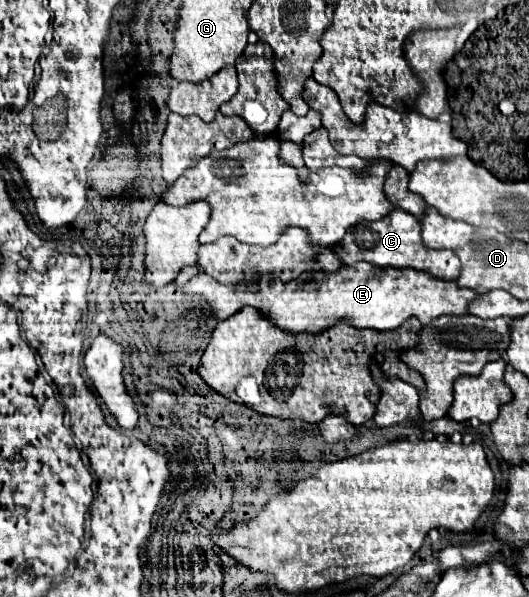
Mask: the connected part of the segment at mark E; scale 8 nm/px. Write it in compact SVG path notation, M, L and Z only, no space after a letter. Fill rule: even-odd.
M354 263L350 267L342 267L338 273L302 275L290 283L282 283L278 279L264 277L260 283L258 295L240 291L240 289L224 289L224 285L220 285L216 279L208 277L208 275L196 275L194 279L190 279L190 283L184 287L184 291L198 293L202 299L206 299L216 309L216 313L220 313L218 315L220 319L234 315L244 305L252 305L252 307L262 309L278 327L292 331L292 333L300 333L300 331L318 333L318 331L332 327L340 319L350 321L358 329L370 327L370 329L378 329L378 331L398 329L402 323L410 321L412 317L416 317L422 325L430 325L440 315L466 315L468 307L474 303L474 299L478 299L476 291L468 291L466 287L460 287L456 281L436 279L436 277L428 275L426 271L412 271L412 269L402 269L402 267L400 269L398 267L376 267L370 263Z

